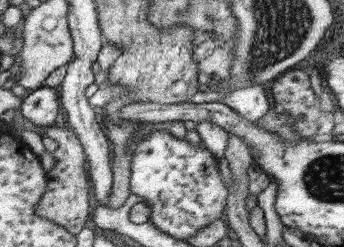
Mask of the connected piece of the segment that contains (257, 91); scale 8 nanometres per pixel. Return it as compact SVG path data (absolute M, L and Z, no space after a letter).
M262 85L232 90L230 95L222 97L222 103L233 109L248 122L256 125L262 114L268 110L269 98L264 94Z

